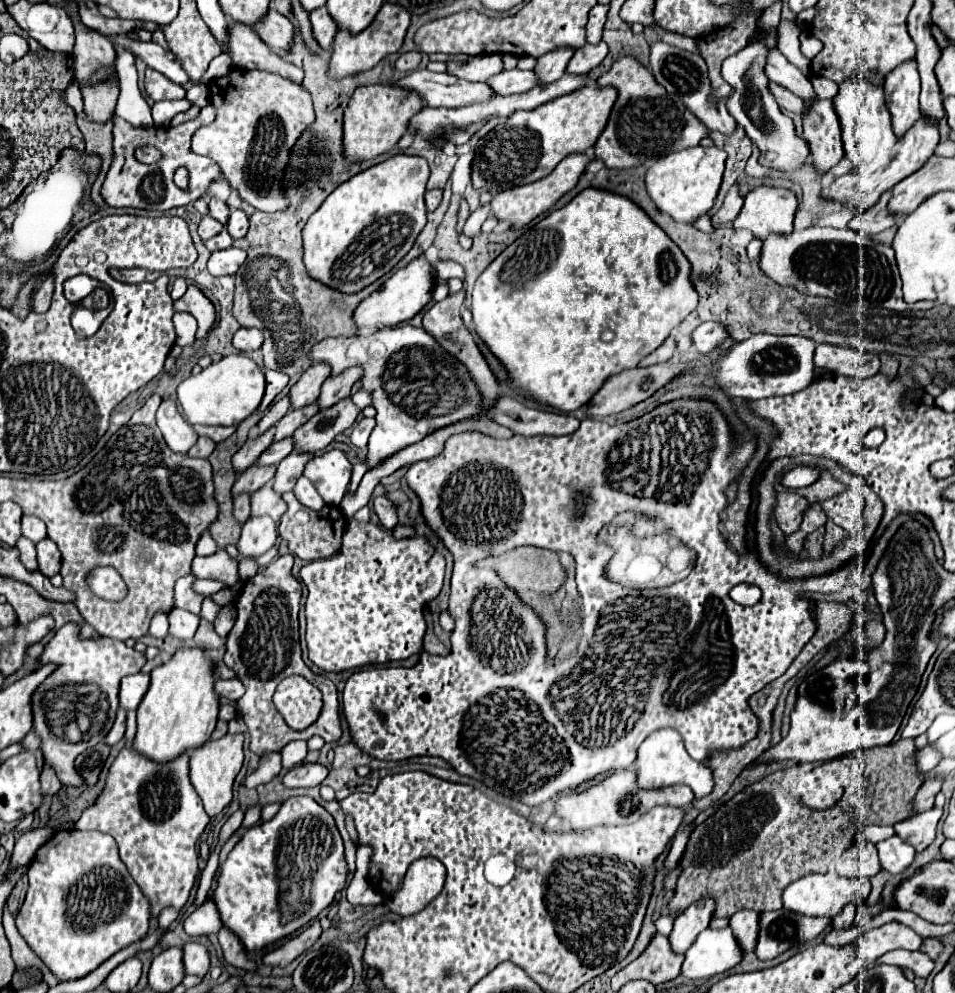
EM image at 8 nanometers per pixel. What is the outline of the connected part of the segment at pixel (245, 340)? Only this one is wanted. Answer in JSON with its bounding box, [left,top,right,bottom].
[234,327,264,351]

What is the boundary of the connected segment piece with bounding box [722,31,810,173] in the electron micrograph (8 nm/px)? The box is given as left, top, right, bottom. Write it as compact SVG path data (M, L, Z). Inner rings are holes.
M758 31L754 35L754 39L742 51L734 53L732 57L728 57L722 63L722 77L732 87L732 95L726 101L728 113L746 131L746 135L752 139L752 143L758 145L760 163L790 173L790 171L800 169L810 153L806 149L806 141L802 141L796 135L792 119L786 117L778 109L778 103L768 89L770 79L764 75L764 67L766 67L766 59L768 59L770 49L774 49L776 45L778 45L778 31L770 31L770 33ZM760 55L766 55L766 57L760 57Z

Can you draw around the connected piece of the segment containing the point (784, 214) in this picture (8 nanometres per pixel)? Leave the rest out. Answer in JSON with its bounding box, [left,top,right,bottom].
[734,185,796,239]

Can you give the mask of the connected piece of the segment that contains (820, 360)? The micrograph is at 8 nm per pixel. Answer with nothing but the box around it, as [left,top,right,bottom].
[814,343,880,379]

